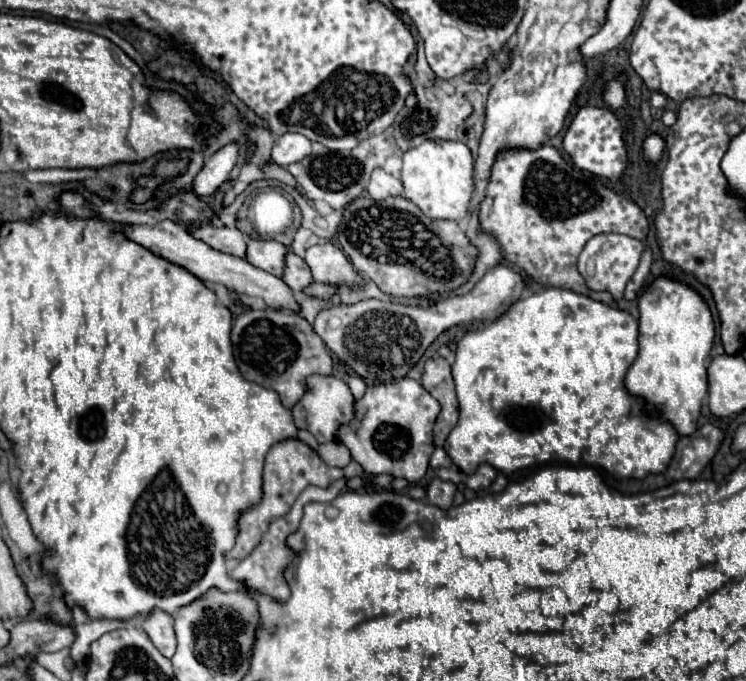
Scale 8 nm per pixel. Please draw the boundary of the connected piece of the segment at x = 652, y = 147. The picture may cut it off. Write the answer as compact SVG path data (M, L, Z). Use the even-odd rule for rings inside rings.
M650 134L644 138L642 142L642 152L644 152L644 160L650 164L656 164L662 160L664 154L664 138L660 134Z

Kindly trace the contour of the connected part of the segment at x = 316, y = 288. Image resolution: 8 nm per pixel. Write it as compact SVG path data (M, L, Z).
M310 284L310 288L306 288L306 294L308 296L316 296L316 298L330 298L336 294L336 288L334 286L328 286L328 284Z

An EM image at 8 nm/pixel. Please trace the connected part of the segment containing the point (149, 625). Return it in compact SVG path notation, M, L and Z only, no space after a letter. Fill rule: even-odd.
M154 608L150 612L150 616L142 616L142 628L152 638L154 646L158 646L166 658L170 658L174 654L174 648L176 648L172 622L174 622L174 618L160 608Z

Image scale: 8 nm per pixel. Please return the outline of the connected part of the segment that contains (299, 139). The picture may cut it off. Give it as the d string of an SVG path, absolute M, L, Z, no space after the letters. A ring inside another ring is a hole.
M286 132L280 138L276 138L272 148L272 160L286 168L288 164L294 164L302 158L306 158L312 152L312 142L296 132Z

